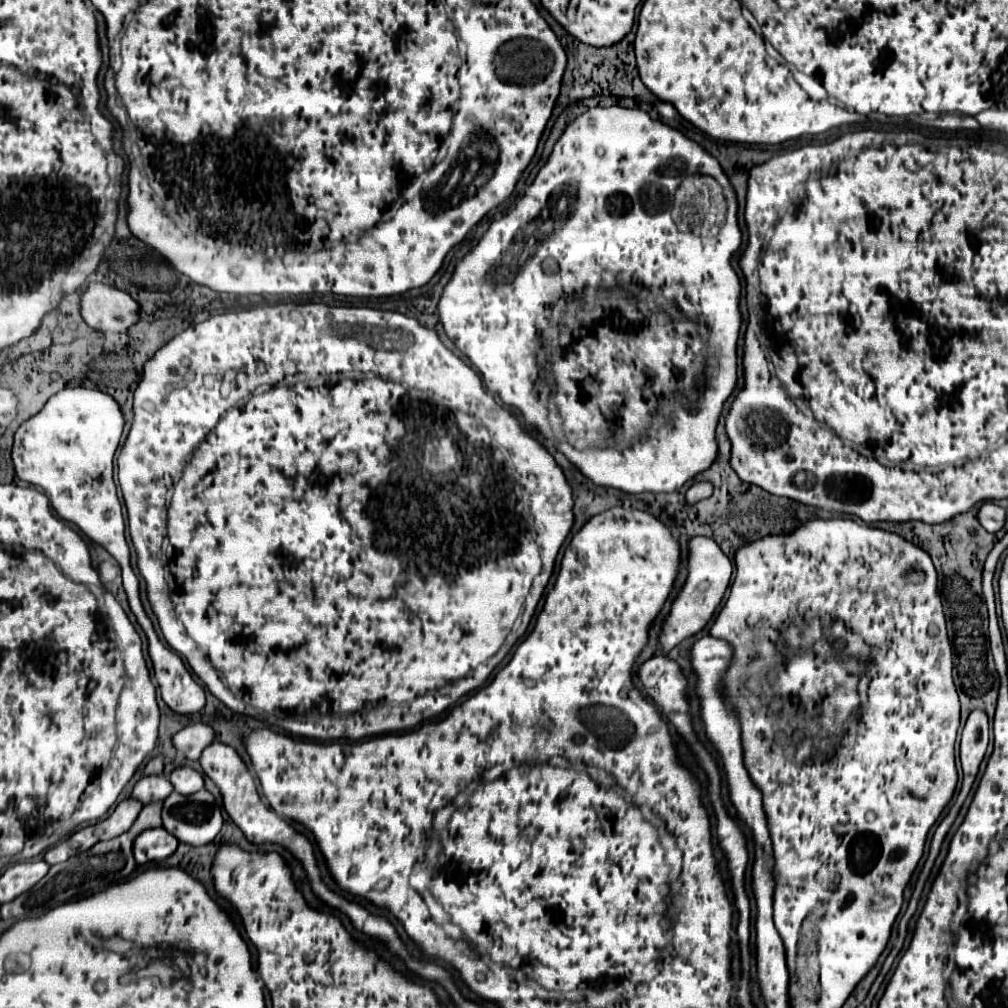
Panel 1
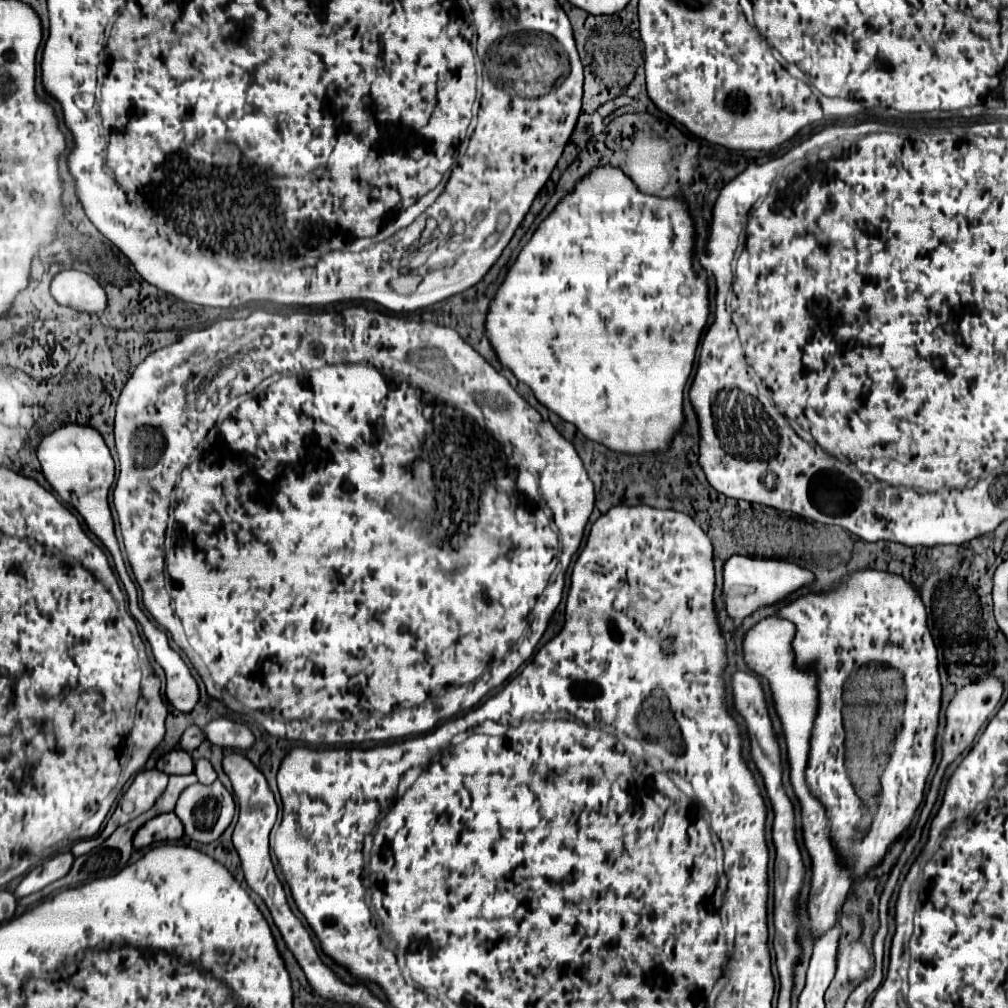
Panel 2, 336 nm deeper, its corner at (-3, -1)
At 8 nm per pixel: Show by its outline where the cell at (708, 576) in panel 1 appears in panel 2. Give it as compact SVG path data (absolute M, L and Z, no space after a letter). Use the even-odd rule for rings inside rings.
M731 556L723 564L723 602L727 616L733 620L743 620L745 616L753 614L763 604L773 604L785 598L787 594L799 590L801 586L813 582L813 574L797 564L783 562L783 560L763 560L763 558L745 558L745 556Z

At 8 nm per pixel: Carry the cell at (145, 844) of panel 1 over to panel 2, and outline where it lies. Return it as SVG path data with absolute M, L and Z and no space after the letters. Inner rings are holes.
M173 812L159 814L137 830L137 834L133 836L133 846L145 848L145 846L151 846L153 842L179 840L181 836L183 836L183 824L179 822L179 818Z

